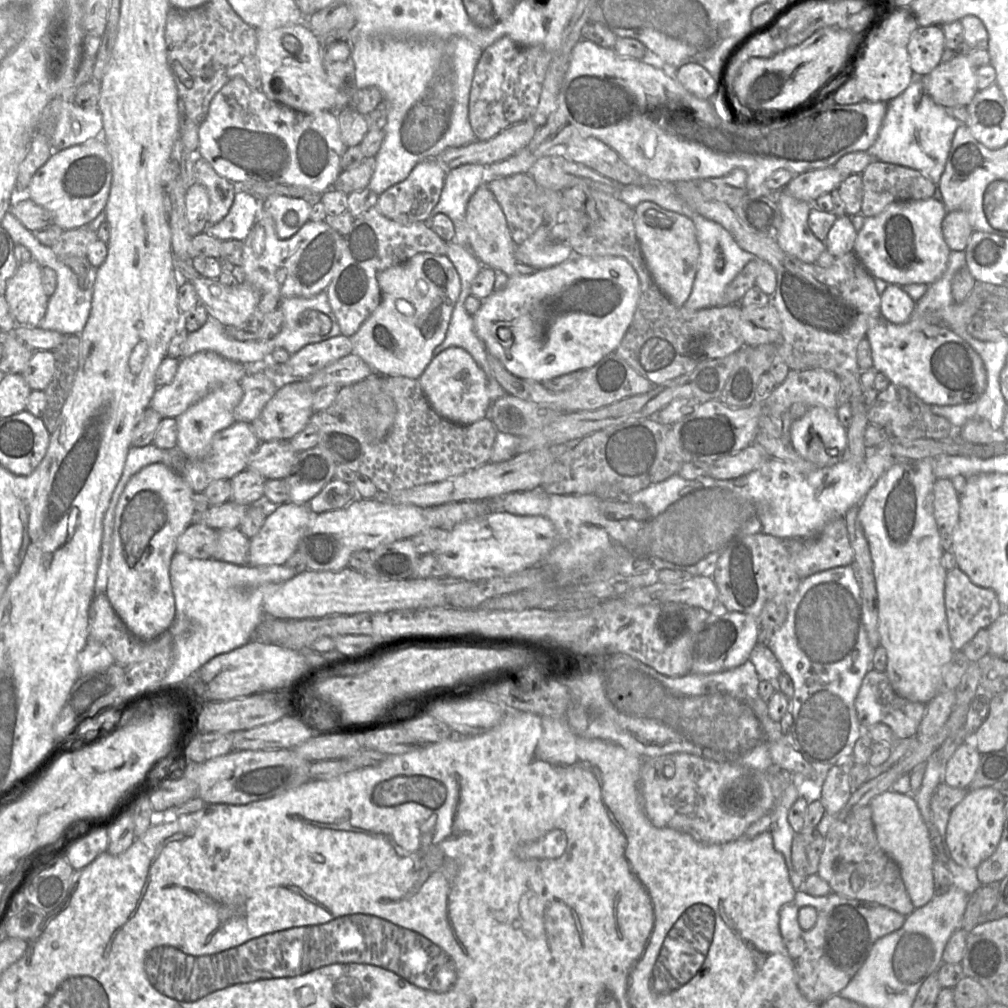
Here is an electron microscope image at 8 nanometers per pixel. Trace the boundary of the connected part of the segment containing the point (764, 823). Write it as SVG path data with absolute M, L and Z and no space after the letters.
M791 781L781 792L772 812L754 822L745 832L745 837L754 838L758 834L769 831L773 838L775 849L780 852L786 862L789 876L796 891L803 888L803 879L794 869L791 857L792 842L795 835L788 821L788 812L799 793Z

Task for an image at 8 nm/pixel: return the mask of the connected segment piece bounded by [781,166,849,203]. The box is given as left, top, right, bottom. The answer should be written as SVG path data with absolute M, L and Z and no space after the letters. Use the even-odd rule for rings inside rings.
M834 166L810 170L796 175L782 191L796 199L814 203L823 194L838 189L849 175L843 175Z

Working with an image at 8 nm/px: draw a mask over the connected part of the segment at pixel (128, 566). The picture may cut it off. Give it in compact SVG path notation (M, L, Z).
M155 463L142 468L138 473L131 477L131 479L127 482L116 505L112 534L112 548L109 560L110 571L105 594L114 611L120 617L128 630L135 637L145 642L151 641L160 634L167 631L169 627L172 626L176 618L176 605L170 583L169 568L172 556L176 552L176 544L179 536L188 526L193 523L193 519L196 514L194 502L192 499L194 493L195 492L191 489L188 483L179 475L177 475L168 465L164 463Z

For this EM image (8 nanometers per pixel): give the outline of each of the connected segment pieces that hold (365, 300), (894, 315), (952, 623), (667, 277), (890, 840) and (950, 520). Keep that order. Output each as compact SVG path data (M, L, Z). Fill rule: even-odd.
M374 207L355 219L350 231L344 236L338 268L326 288L329 304L342 335L354 335L379 306L381 290L377 274L419 253L447 256L447 242L428 223L401 224L385 217Z
M888 284L881 295L881 316L893 324L906 323L916 309L914 301L903 288L896 284Z
M958 567L946 574L944 600L950 637L957 650L961 650L978 631L987 629L1005 610L993 590L974 584Z
M651 201L635 207L634 223L642 255L655 284L673 305L683 307L691 294L700 256L694 224L687 217Z
M890 789L873 798L870 806L875 834L881 849L899 866L914 907L923 907L936 896L933 875L934 852L928 828L914 797Z
M949 478L936 479L933 486L933 513L944 551L951 550L953 532L959 519L960 496Z

